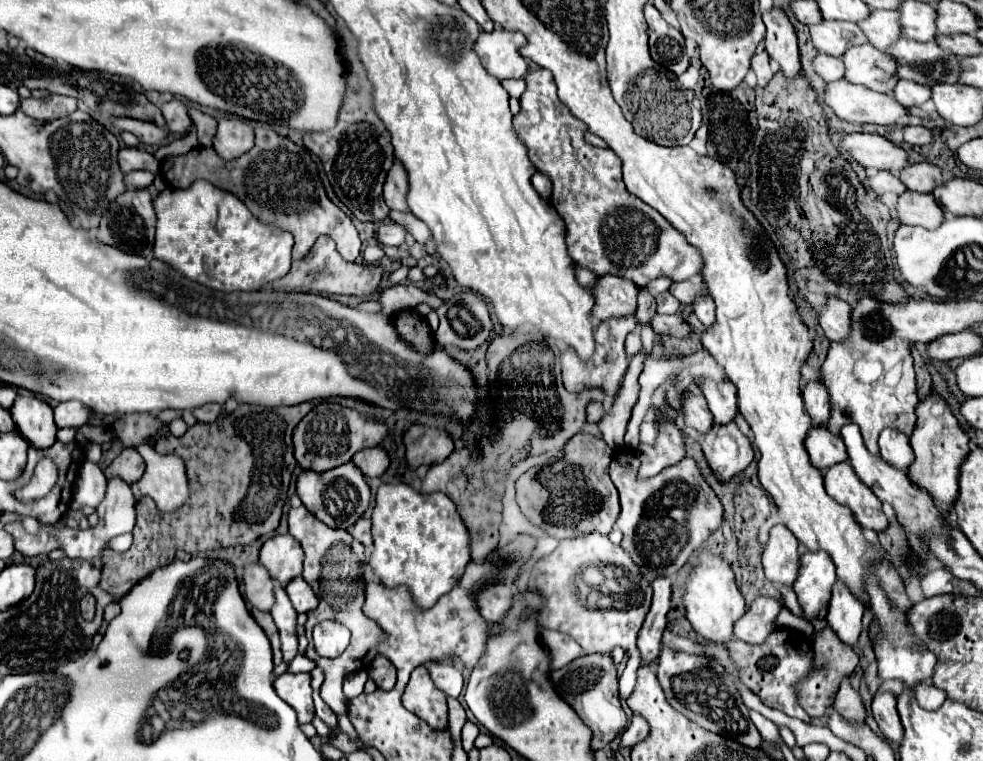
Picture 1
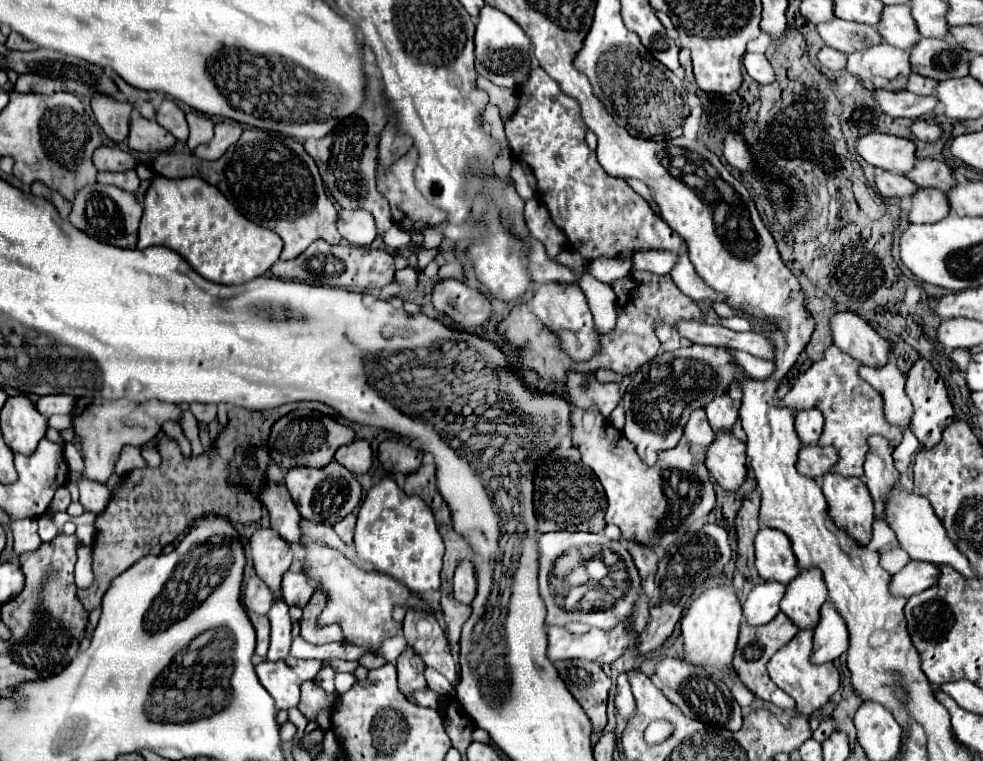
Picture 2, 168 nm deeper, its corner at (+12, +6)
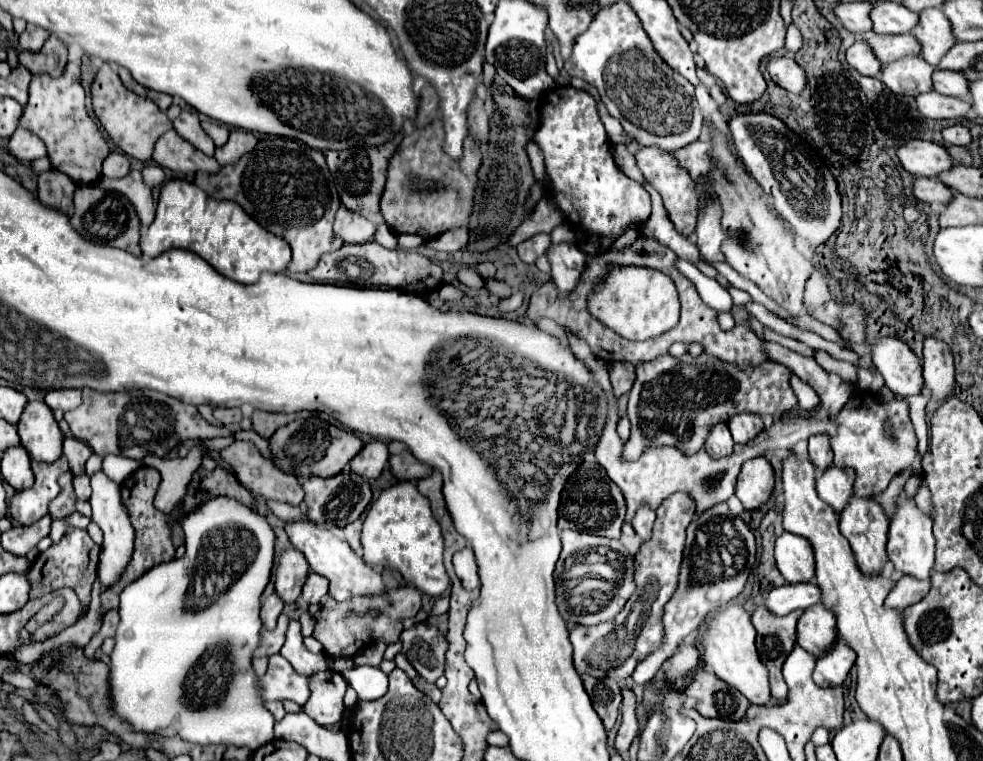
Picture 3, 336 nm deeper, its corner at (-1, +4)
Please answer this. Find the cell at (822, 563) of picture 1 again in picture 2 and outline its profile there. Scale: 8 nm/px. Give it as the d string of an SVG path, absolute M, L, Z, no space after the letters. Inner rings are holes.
M818 568L802 570L788 586L780 602L780 610L800 628L814 628L820 618L820 606L826 602L828 590Z

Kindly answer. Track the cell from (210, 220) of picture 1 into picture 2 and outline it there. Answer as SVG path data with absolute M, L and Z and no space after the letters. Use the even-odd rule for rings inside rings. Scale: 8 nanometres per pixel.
M156 176L152 180L152 186L146 190L144 196L144 214L140 222L140 236L138 236L138 248L148 246L166 246L174 252L178 252L182 258L188 260L188 264L202 274L210 282L218 284L242 284L248 280L254 280L258 276L264 276L270 266L280 258L282 252L282 240L276 236L276 232L270 232L268 228L262 228L250 220L246 220L216 188L206 184L202 178L180 178L170 180L164 176Z

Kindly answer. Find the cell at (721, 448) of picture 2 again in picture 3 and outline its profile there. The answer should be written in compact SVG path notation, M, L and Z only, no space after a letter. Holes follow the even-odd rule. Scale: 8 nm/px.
M765 458L747 460L737 478L737 498L745 510L759 510L767 504L775 486L773 466Z

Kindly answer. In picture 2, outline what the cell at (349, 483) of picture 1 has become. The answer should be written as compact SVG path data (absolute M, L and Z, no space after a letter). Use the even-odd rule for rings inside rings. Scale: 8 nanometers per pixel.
M336 460L326 468L304 468L304 466L290 468L286 472L284 484L286 484L294 504L298 506L298 512L306 520L310 520L314 524L324 524L324 526L334 526L336 522L340 522L344 516L348 516L358 506L358 502L362 498L362 488L360 488L358 480L354 478L354 474L348 472Z

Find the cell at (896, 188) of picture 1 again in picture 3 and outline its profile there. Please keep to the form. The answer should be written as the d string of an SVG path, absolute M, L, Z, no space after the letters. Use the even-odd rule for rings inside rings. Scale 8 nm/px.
M917 178L913 186L913 194L921 202L941 202L949 204L953 198L953 190L945 186L939 178Z

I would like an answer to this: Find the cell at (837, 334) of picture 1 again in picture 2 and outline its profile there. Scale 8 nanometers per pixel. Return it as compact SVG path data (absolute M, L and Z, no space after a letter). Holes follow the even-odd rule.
M836 312L830 318L830 332L832 332L832 342L838 346L842 352L850 354L852 358L862 360L866 366L884 366L888 362L888 354L892 352L890 344L860 316L852 312Z

